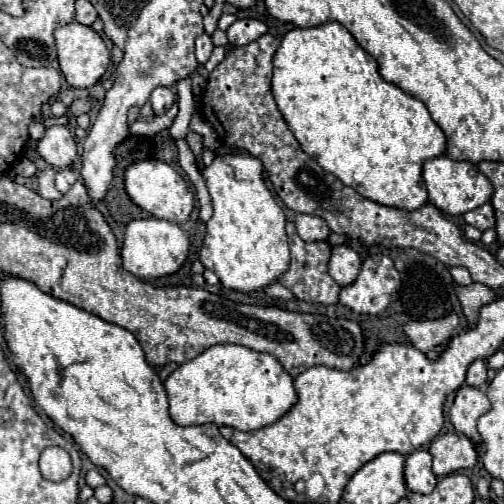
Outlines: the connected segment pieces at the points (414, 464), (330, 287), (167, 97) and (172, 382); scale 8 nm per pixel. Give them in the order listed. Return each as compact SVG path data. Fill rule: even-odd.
M417 449L405 459L405 485L413 493L431 493L437 477L431 471L431 455L425 449Z
M287 223L287 237L291 243L291 265L287 273L279 279L281 285L291 289L297 299L307 301L307 303L321 303L321 305L333 305L339 301L339 291L341 287L331 279L327 273L327 261L331 255L331 245L327 241L315 241L315 243L305 243L295 229L295 223Z
M157 87L151 93L149 101L151 101L151 107L153 107L155 115L163 115L175 103L175 93L171 89L167 89L167 87Z
M215 345L195 359L179 365L167 379L165 389L169 397L169 413L171 419L177 425L203 425L203 423L215 423L215 425L229 425L239 431L255 431L261 427L267 427L281 419L293 405L295 405L295 387L293 377L287 375L281 367L281 363L267 353L257 353L241 345Z

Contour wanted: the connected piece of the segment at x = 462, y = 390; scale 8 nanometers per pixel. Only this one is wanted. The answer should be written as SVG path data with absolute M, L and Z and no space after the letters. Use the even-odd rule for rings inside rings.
M463 385L457 389L457 397L449 411L449 419L459 433L465 433L471 441L481 445L481 435L477 431L477 419L489 409L491 409L491 403L481 389Z

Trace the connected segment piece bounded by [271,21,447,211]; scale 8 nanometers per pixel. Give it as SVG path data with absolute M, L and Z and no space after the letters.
M333 21L305 29L295 27L285 33L273 57L271 91L301 149L327 173L333 173L337 179L359 191L359 195L375 203L405 211L415 211L427 203L421 167L427 159L445 153L445 133L421 101L379 77L377 61L359 47L355 37L341 23Z

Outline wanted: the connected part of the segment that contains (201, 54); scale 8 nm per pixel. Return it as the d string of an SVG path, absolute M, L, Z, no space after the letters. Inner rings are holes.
M207 33L199 35L199 37L197 37L197 41L195 41L195 55L197 55L197 61L199 61L201 65L203 65L203 63L209 59L211 51L213 51L213 43L211 43L211 37L209 37Z

